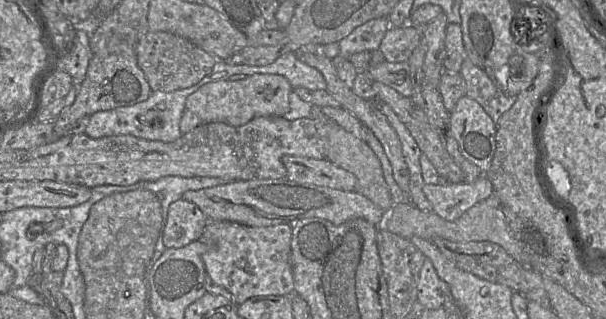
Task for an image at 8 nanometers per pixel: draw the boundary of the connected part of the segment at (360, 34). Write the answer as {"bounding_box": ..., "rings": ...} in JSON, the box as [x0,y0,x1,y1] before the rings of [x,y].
{"bounding_box":[320,17,389,60],"rings":[[[388,17],[369,20],[356,27],[348,36],[340,40],[339,43],[322,45],[320,52],[329,59],[340,55],[349,60],[355,53],[379,49],[382,39],[389,28]]]}

